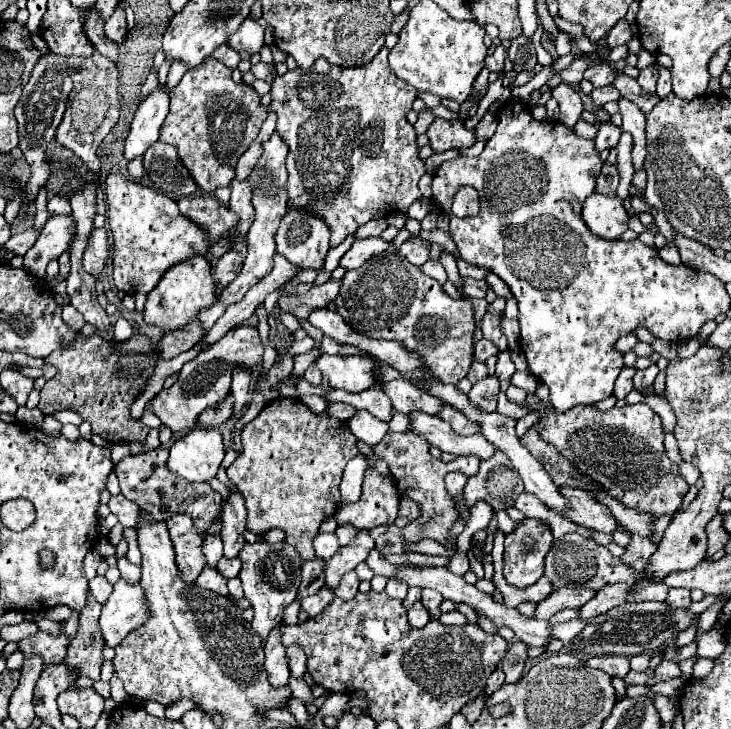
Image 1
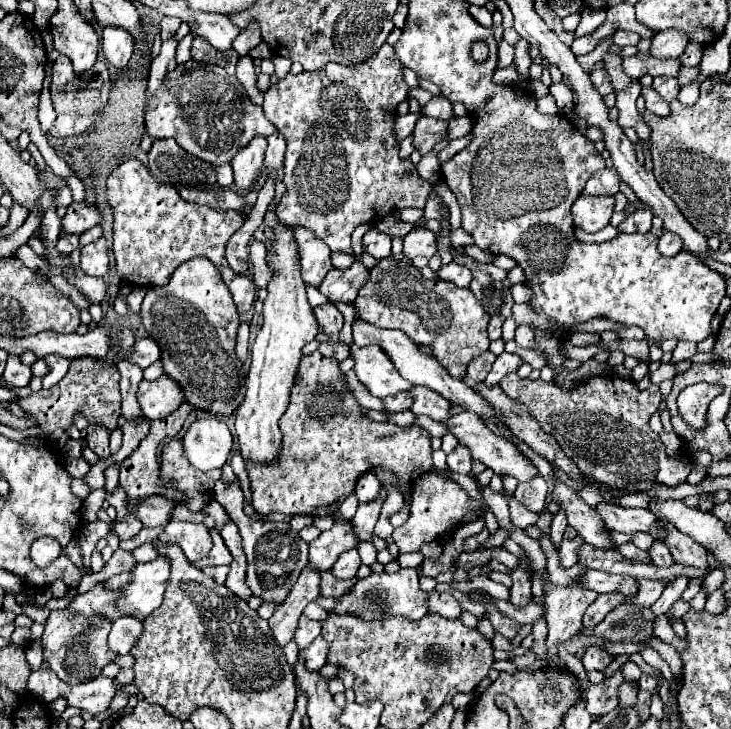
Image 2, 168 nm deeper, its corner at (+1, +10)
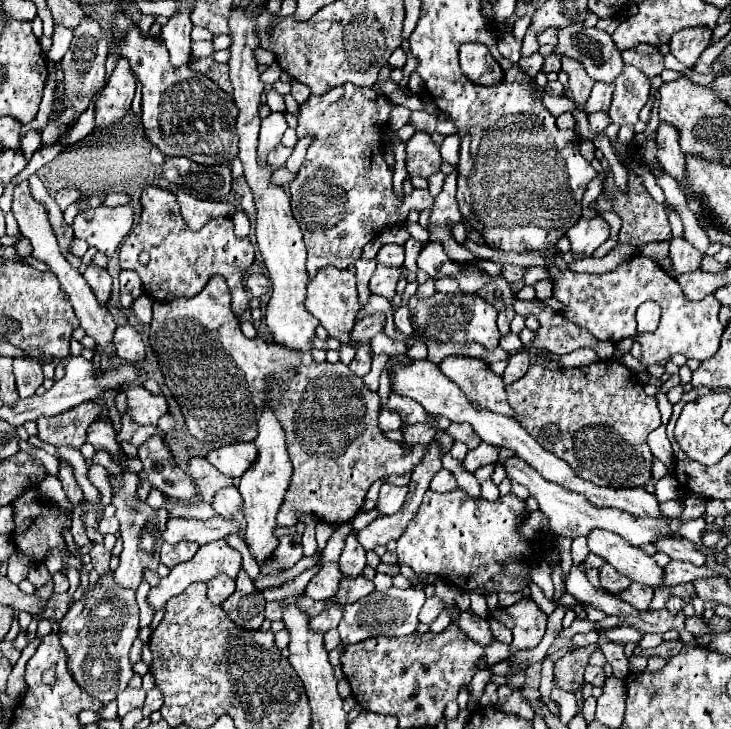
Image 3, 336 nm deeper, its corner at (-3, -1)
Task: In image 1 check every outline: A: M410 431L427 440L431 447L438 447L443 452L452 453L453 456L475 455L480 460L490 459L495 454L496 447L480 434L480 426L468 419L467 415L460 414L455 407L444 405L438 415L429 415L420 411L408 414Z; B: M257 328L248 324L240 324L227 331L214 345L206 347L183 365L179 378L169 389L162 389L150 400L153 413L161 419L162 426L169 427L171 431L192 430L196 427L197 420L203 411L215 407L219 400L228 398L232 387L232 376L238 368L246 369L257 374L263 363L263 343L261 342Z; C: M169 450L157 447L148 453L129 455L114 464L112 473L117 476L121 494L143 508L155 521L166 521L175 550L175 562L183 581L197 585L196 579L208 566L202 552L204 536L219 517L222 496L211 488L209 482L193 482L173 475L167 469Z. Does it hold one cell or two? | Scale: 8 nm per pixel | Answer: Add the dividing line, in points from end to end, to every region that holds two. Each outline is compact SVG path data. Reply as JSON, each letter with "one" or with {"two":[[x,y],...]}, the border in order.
{"A":{"two":[[437,416],[442,418],[458,434],[479,433]]},"B":"one","C":{"two":[[166,521],[175,513],[185,513],[191,519],[194,527],[203,536]]}}

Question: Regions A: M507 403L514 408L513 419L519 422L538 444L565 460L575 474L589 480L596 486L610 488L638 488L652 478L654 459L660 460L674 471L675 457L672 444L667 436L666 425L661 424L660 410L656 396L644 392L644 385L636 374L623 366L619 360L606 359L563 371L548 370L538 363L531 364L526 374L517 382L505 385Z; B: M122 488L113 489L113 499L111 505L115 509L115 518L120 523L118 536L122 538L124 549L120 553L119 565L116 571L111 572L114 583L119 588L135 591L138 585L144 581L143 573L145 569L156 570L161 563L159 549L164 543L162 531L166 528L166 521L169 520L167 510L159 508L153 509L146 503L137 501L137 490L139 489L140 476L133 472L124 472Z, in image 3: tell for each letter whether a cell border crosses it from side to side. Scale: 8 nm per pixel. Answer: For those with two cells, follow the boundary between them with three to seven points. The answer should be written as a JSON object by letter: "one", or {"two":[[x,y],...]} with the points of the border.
{"A":{"two":[[661,424],[645,438],[645,442],[655,458]]},"B":"one"}

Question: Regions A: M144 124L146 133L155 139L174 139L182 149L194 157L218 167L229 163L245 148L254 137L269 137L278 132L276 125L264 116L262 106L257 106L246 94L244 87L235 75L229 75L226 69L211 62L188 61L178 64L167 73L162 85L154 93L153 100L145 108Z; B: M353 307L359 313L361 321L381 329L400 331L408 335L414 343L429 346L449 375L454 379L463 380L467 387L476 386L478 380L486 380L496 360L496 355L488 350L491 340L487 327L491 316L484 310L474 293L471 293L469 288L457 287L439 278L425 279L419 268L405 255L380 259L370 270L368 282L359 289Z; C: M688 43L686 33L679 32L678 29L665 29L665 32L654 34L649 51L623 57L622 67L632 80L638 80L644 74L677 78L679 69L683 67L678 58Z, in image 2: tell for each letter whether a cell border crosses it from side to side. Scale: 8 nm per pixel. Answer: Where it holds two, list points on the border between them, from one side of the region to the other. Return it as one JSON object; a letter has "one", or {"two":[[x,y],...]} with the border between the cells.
{"A":"one","B":{"two":[[487,350],[483,351],[467,365],[462,376],[463,379]]},"C":{"two":[[648,52],[659,59],[677,58]]}}

